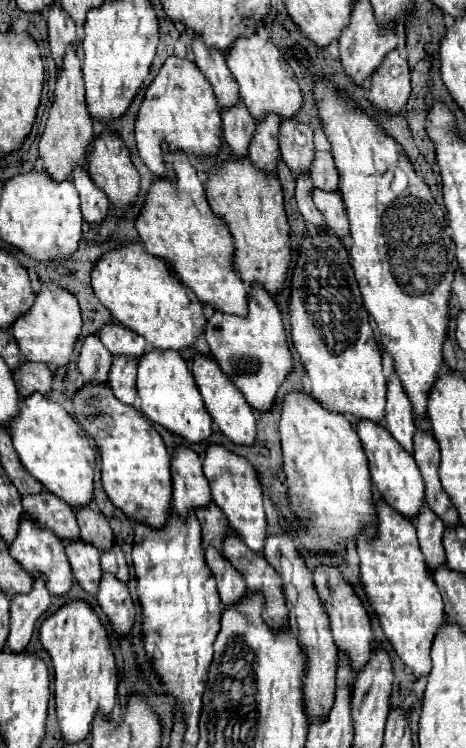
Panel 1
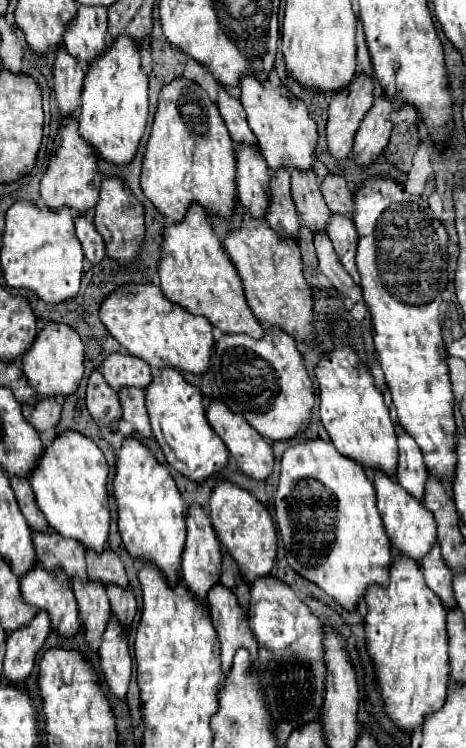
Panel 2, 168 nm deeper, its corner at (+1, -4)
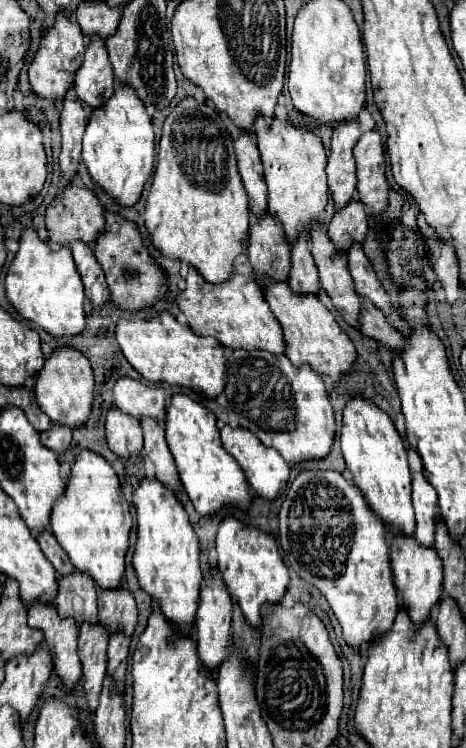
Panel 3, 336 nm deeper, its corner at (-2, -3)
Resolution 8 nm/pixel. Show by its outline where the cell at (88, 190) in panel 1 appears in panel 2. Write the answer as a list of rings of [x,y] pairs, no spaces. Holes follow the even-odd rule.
[[[76,214],[76,234],[78,234],[78,240],[82,242],[82,250],[88,262],[98,264],[104,258],[106,246],[100,232],[94,226],[94,220],[86,214]]]

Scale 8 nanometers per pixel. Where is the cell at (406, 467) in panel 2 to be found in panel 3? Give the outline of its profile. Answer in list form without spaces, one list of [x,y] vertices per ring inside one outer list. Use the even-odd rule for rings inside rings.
[[[423,473],[413,475],[413,507],[417,519],[417,529],[413,537],[421,547],[433,547],[439,505],[437,505],[437,493],[431,487],[431,483],[423,477]]]

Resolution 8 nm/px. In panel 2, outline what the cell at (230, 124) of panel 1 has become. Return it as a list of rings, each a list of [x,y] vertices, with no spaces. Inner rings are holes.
[[[236,144],[236,190],[252,216],[264,216],[268,206],[270,170],[256,144]]]

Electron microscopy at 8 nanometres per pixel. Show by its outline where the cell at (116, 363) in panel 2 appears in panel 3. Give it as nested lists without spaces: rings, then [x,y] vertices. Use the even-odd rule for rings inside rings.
[[[121,377],[113,389],[115,405],[123,413],[135,419],[155,419],[159,423],[165,421],[165,391],[159,383],[139,383],[131,377]]]

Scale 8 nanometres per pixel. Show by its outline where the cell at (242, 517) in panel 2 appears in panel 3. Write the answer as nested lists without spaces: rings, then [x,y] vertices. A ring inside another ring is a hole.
[[[227,517],[219,525],[217,555],[219,555],[219,571],[223,575],[227,593],[241,607],[245,621],[251,627],[261,629],[261,623],[263,623],[261,607],[267,603],[271,605],[281,603],[287,591],[287,585],[289,585],[289,573],[287,573],[287,567],[279,555],[279,549],[273,537],[265,535],[263,531],[255,527],[243,525],[241,521],[233,517]]]

